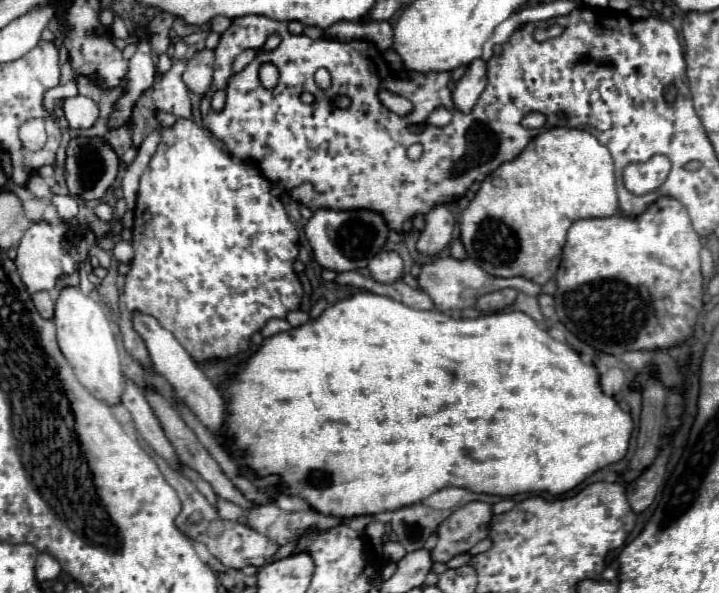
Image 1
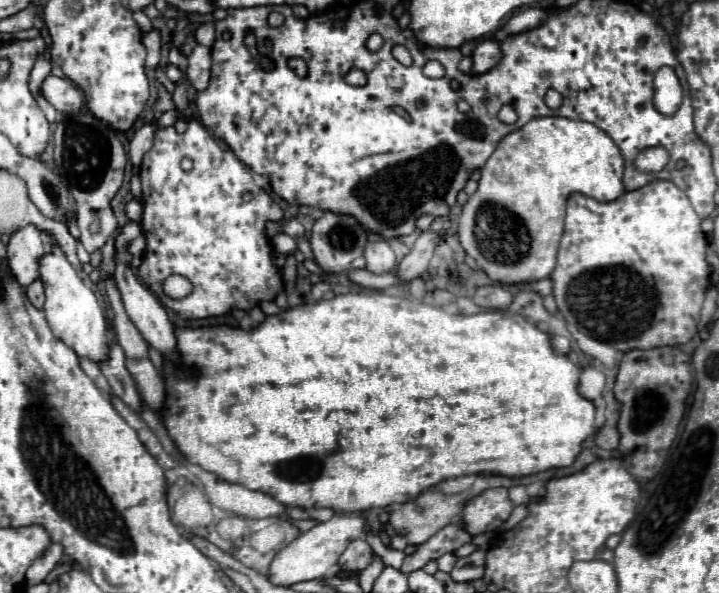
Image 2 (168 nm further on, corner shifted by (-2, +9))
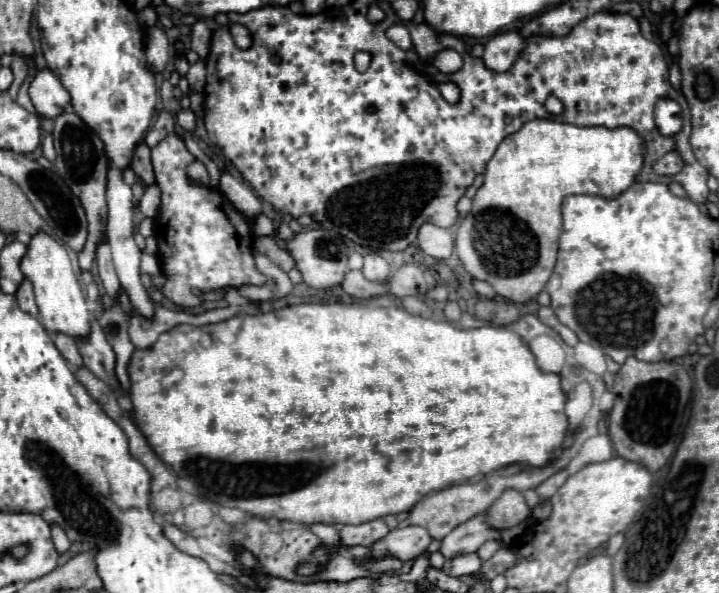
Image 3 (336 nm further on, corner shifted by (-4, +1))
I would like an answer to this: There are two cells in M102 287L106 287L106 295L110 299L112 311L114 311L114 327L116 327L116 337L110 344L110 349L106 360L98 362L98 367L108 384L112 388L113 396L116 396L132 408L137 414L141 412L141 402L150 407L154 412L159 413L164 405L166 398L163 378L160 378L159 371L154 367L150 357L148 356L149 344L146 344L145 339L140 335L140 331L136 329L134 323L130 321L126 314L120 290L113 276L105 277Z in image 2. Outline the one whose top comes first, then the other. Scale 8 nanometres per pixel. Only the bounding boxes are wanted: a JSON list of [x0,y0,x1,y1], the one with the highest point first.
[[101,275,166,413],[98,340,141,414]]

